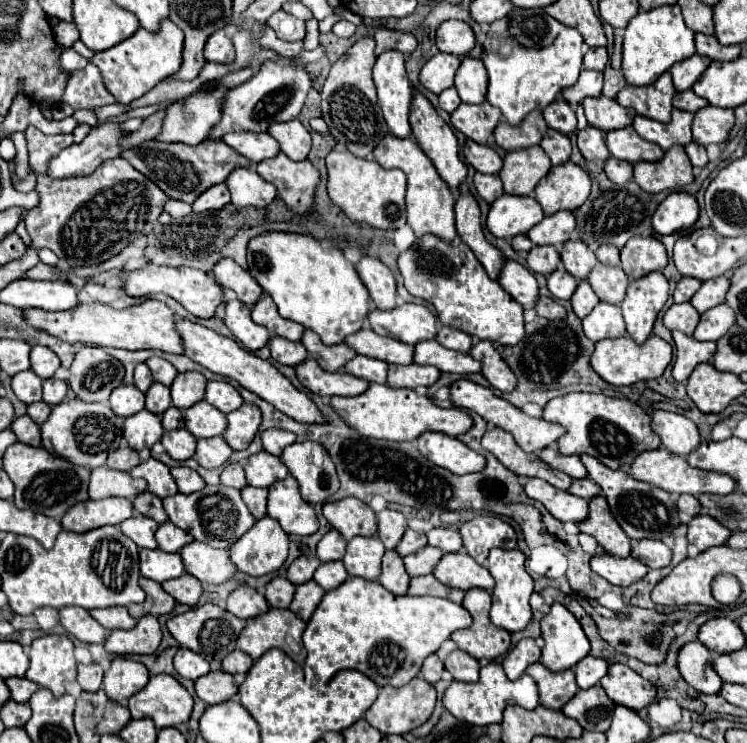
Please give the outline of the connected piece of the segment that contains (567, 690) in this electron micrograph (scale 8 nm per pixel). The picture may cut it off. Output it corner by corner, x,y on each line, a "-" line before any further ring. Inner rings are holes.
532,663
526,669
526,673
536,681
540,689
540,701
548,709
562,709
570,701
570,697
574,697
578,691
572,669
554,673
546,669
542,663

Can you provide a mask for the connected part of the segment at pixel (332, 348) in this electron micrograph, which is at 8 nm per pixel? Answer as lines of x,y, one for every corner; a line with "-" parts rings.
304,329
302,333
302,345
306,347
308,355
312,359
318,361
320,367
324,367
326,371
338,371
346,365
346,361
350,361
356,351
350,349
348,345
340,343
340,345
324,345
320,341
320,337
316,337
316,333
312,333
312,329

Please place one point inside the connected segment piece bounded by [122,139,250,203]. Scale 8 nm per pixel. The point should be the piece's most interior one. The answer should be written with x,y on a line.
183,171

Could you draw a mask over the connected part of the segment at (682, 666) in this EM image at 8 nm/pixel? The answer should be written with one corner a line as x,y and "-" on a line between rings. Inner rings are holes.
692,641
682,645
678,653
678,671
682,679
698,693
718,693
720,677
712,671
712,653
700,643

